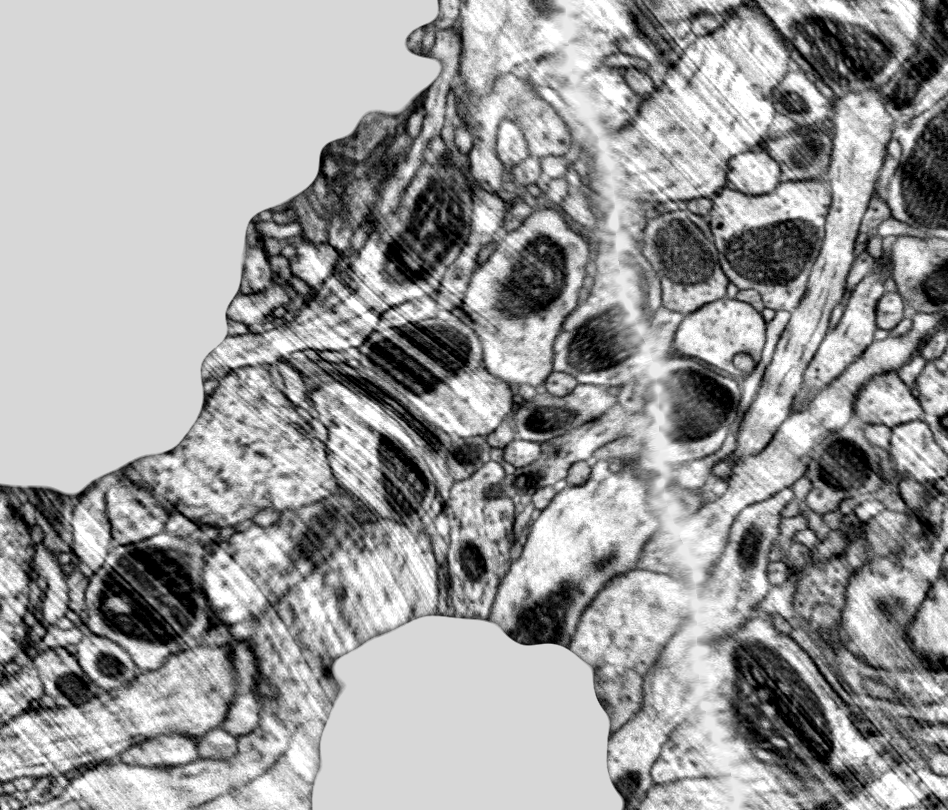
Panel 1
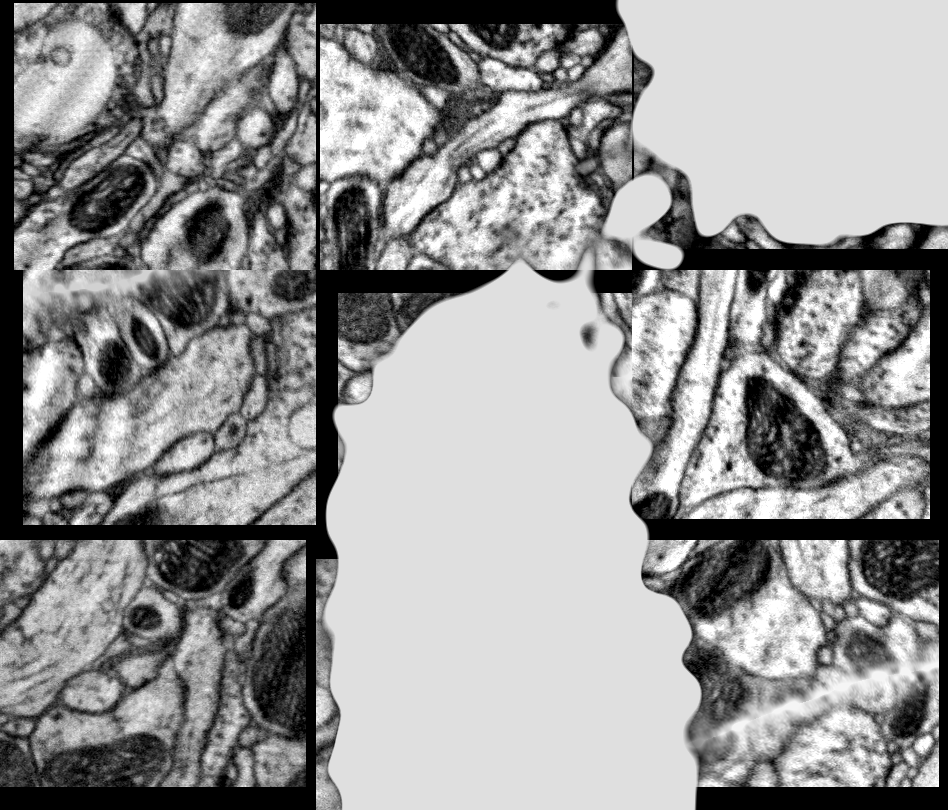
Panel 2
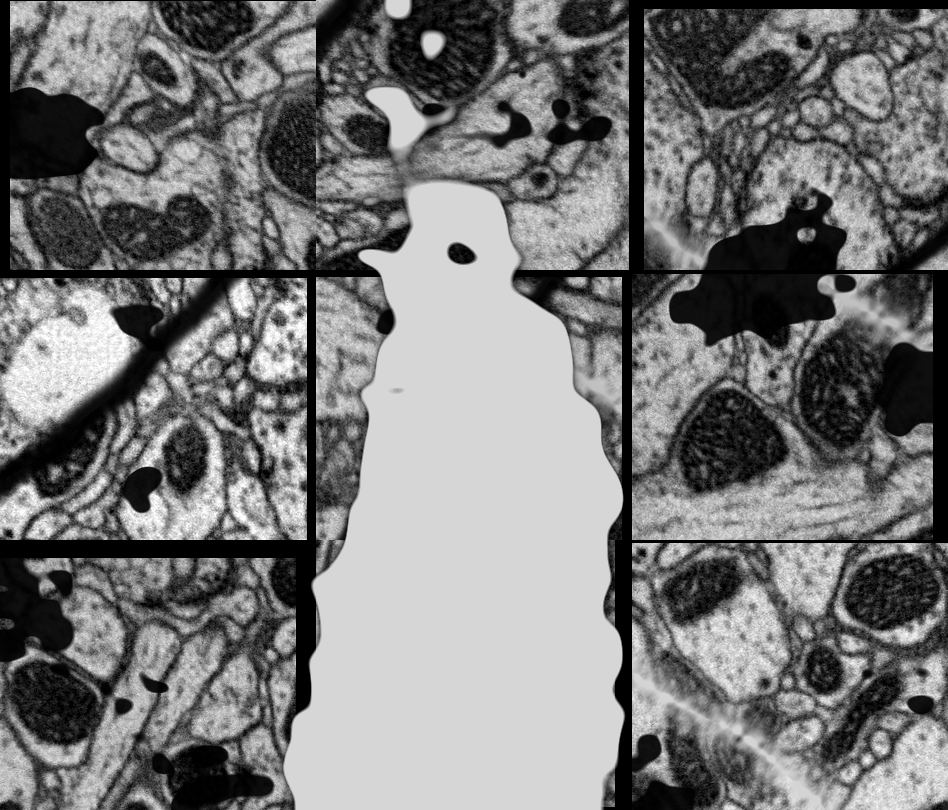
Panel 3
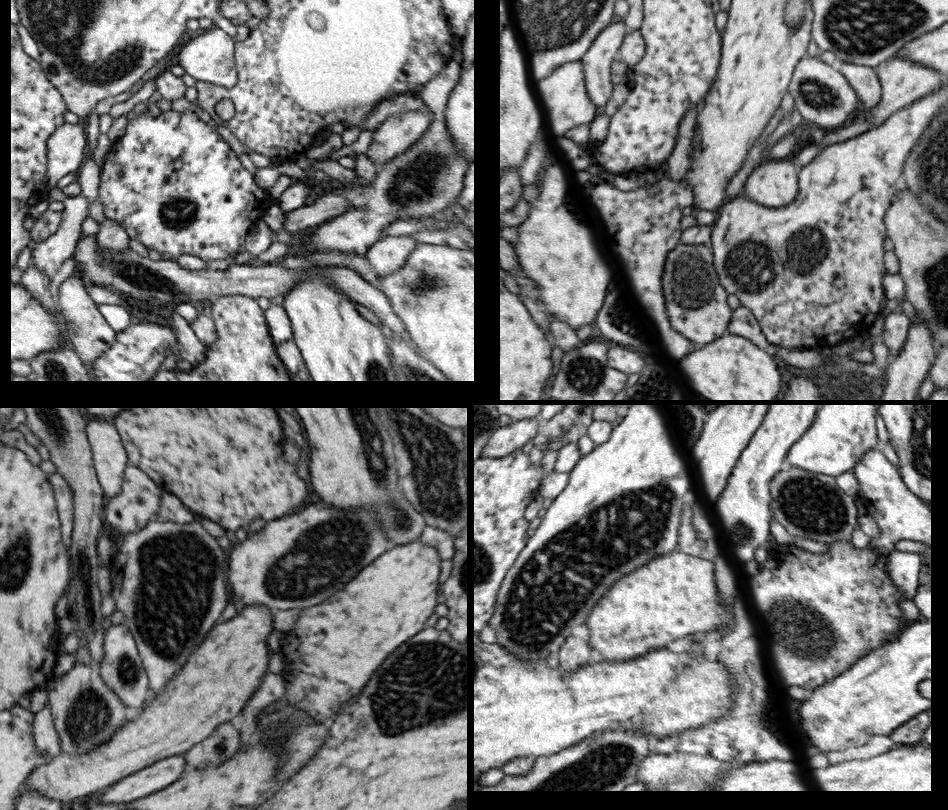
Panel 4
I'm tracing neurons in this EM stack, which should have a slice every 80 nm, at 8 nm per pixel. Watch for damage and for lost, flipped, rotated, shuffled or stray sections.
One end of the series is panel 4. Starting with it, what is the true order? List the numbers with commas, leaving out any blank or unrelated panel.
4, 3, 2, 1

